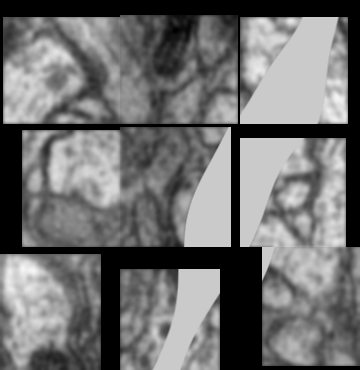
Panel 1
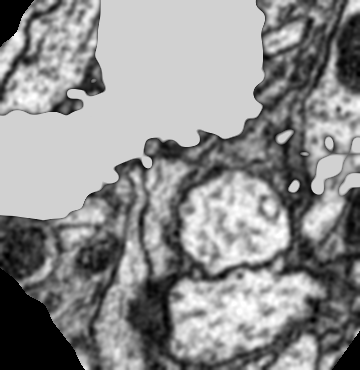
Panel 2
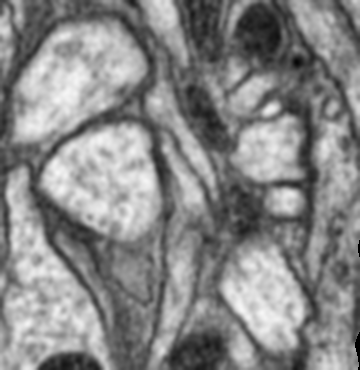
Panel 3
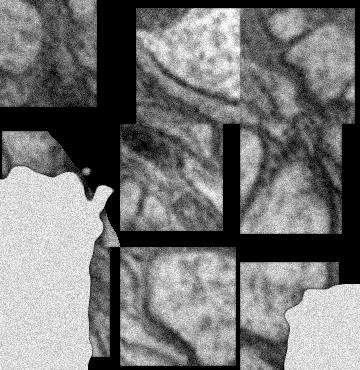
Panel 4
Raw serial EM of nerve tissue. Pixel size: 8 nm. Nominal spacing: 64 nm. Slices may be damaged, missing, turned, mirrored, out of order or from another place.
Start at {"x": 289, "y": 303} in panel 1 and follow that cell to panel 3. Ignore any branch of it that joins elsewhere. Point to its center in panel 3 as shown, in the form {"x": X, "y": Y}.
{"x": 245, "y": 355}

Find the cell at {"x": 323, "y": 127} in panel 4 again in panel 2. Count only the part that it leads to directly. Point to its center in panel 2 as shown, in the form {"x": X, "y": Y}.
{"x": 295, "y": 365}

